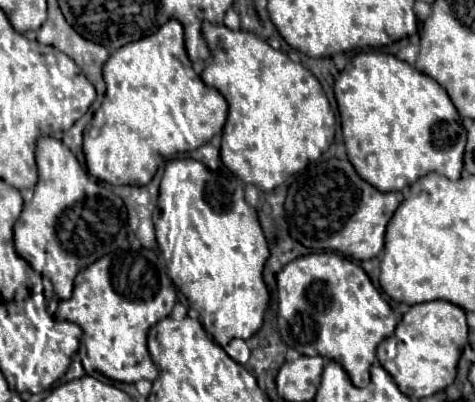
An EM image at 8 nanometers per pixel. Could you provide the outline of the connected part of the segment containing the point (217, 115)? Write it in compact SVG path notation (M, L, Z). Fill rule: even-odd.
M169 20L155 34L115 50L105 62L103 78L107 84L103 104L83 136L87 170L97 180L115 186L145 186L155 176L159 164L177 152L195 150L207 144L215 134L221 134L227 120L225 98L215 88L207 86L191 68L183 42L183 26L177 20Z

